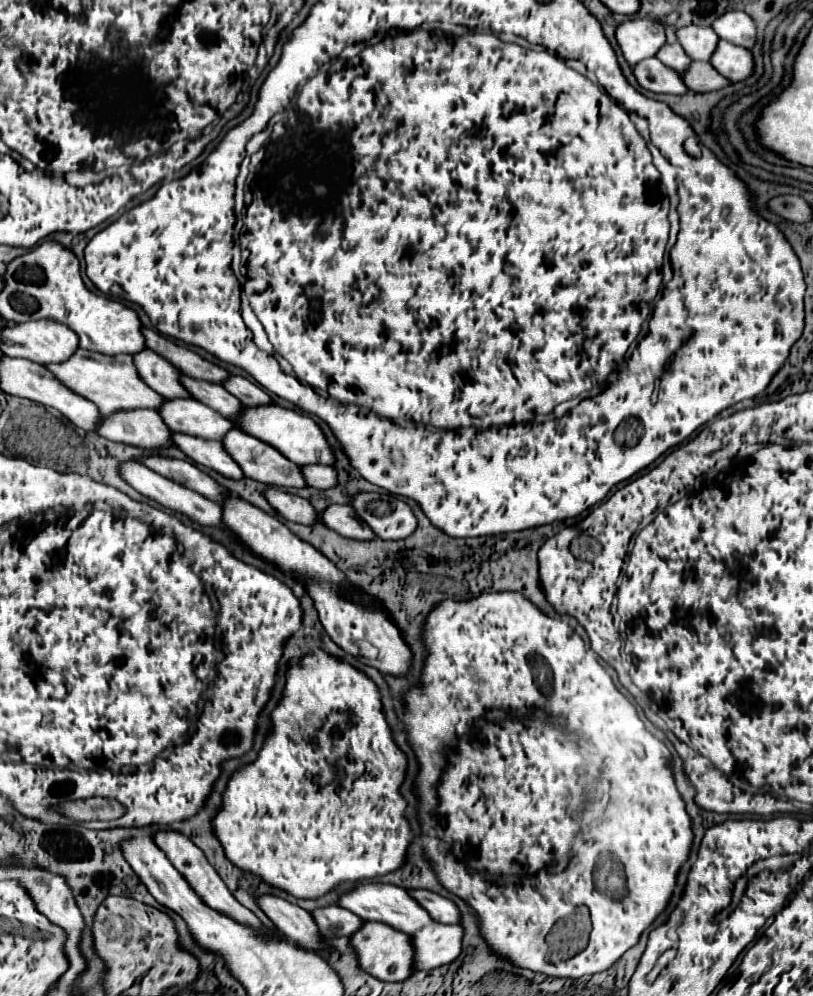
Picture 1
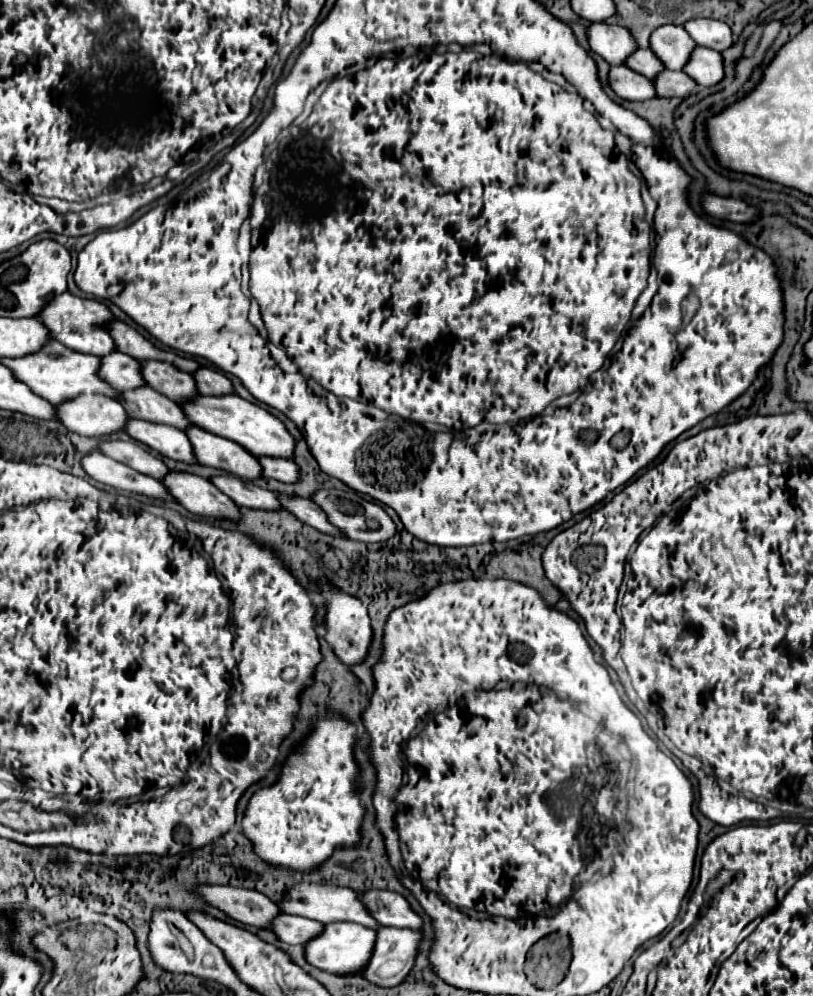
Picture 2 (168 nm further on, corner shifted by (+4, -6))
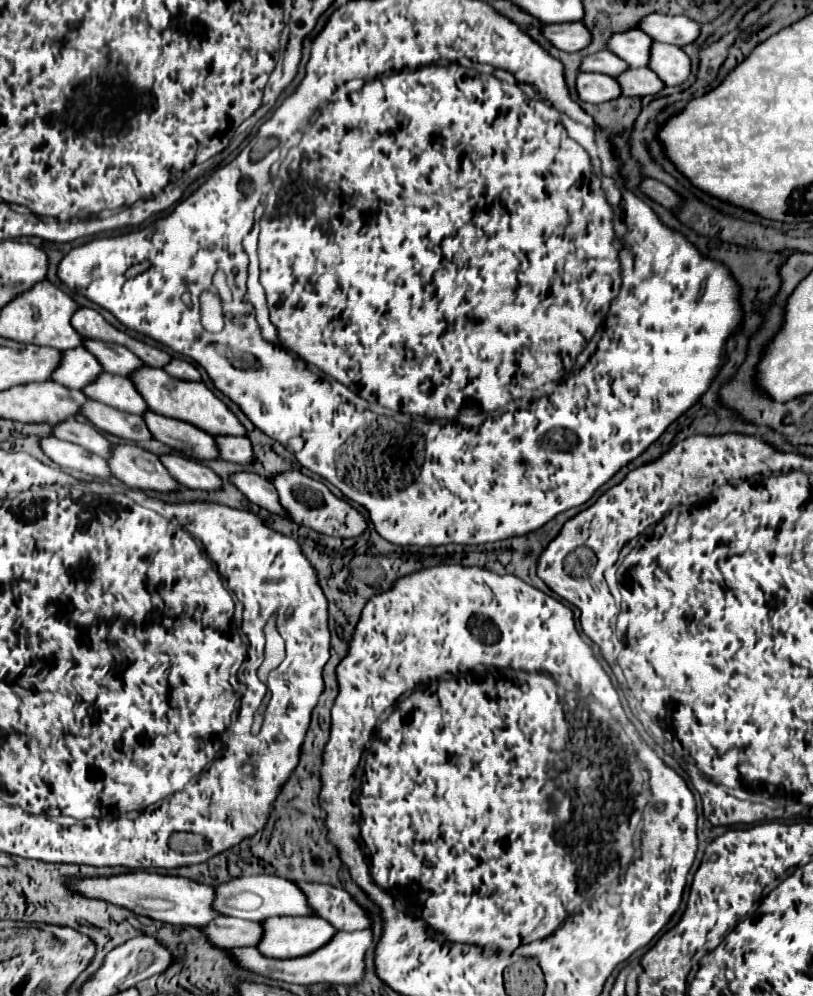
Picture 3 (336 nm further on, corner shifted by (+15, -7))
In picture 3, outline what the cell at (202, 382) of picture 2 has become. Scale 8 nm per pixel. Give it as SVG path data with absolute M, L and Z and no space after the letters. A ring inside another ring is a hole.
M174 358L168 368L164 368L170 376L178 378L178 380L188 380L188 382L198 382L200 380L200 372L196 370L194 364L186 362L186 360L180 360L180 358Z

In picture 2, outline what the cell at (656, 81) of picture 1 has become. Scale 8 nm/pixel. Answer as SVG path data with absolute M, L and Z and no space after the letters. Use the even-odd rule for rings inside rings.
M623 65L611 67L609 87L615 91L617 97L627 101L645 101L655 97L655 87L651 87L651 81Z

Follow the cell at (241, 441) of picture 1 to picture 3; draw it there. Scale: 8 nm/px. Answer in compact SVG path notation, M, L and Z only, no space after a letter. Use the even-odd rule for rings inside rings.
M146 412L144 414L146 426L152 432L156 440L162 444L170 446L182 456L194 458L194 460L216 460L220 458L216 440L214 436L202 432L200 428L182 422L182 420L172 420L166 416L160 416L156 412Z

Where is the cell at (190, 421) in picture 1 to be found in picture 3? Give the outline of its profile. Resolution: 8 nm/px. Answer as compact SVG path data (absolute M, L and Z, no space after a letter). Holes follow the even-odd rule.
M104 372L96 382L84 388L86 396L92 400L100 400L102 404L108 404L112 408L120 408L122 412L132 412L142 416L148 412L148 404L136 390L130 378L124 376L112 376Z

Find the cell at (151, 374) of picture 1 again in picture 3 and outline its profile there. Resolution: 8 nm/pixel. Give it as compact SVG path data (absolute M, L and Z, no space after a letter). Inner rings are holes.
M76 348L64 352L62 364L52 374L52 380L70 390L82 390L88 384L92 384L92 380L96 380L96 376L100 374L104 374L104 370L100 368L96 356L92 356L84 348Z

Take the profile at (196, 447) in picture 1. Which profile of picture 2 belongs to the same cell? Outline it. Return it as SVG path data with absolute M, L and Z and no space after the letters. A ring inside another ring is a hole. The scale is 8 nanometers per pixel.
M127 419L127 435L139 443L145 443L147 447L155 449L157 453L185 461L185 463L197 463L191 451L191 443L187 435L171 425L163 423L151 423L145 419Z

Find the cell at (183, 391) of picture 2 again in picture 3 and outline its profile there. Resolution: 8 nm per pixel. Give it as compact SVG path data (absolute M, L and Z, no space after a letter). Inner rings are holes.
M84 338L84 348L90 350L102 364L102 368L110 374L118 374L118 376L126 376L130 378L132 372L146 368L144 362L136 356L132 356L132 352L128 352L128 348L120 346L120 344L108 344L108 342L96 342L96 340L88 340Z

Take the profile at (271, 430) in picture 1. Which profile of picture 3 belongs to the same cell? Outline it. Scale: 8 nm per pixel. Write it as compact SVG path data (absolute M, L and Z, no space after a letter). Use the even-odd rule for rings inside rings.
M142 368L140 372L132 374L132 382L136 384L138 392L142 394L150 410L156 414L162 414L174 420L186 420L188 424L196 424L196 428L202 428L212 436L246 436L240 420L236 420L230 408L210 388L206 388L204 382L176 380L160 368Z

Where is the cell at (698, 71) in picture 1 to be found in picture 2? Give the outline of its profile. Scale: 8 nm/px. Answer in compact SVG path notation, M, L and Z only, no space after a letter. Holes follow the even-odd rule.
M661 71L655 79L655 95L657 97L685 97L695 89L695 81L689 79L683 71Z

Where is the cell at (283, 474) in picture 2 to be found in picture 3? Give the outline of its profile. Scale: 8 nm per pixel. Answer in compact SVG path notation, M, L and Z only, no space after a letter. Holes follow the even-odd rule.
M218 436L216 438L220 448L220 458L248 466L252 464L252 444L248 438L234 438L234 436Z

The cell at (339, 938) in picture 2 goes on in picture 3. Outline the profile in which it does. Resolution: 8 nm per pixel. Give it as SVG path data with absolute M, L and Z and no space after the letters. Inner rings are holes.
M320 916L310 918L268 918L262 922L264 936L258 944L258 950L268 958L294 958L308 956L308 952L316 952L336 936L338 930L332 930L332 924Z

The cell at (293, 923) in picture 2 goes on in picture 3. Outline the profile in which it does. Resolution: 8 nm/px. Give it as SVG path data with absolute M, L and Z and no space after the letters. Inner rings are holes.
M220 916L212 920L208 926L204 926L204 932L220 948L256 946L260 944L260 936L264 936L260 922L228 918L228 916Z

